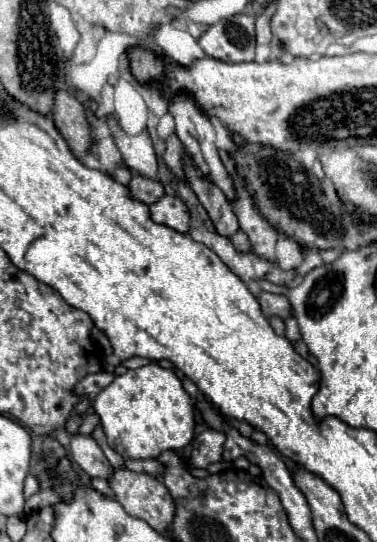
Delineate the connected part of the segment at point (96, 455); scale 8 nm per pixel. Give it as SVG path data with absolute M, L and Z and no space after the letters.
M76 434L70 444L72 458L78 462L78 466L90 476L90 478L108 478L112 474L112 466L106 460L104 452L96 444L92 436Z

